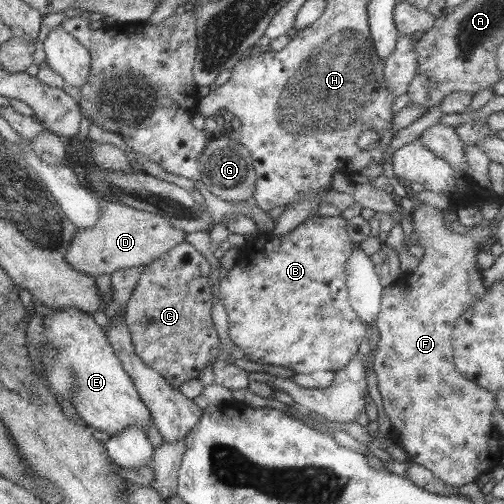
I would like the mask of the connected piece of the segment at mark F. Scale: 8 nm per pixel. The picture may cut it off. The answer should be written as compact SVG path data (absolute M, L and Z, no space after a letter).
M417 203L412 210L412 228L418 234L415 244L423 248L423 255L412 271L401 274L389 287L381 291L381 308L375 317L379 333L374 356L373 373L377 378L377 390L381 395L383 410L389 417L391 428L408 459L427 468L435 478L452 487L473 482L481 474L490 472L499 464L500 442L498 431L492 427L491 413L496 401L491 392L466 380L453 366L450 341L453 322L473 300L483 296L482 277L476 265L478 245L495 234L495 223L482 219L479 224L468 228L465 234L453 233L445 226L443 215L432 205Z

